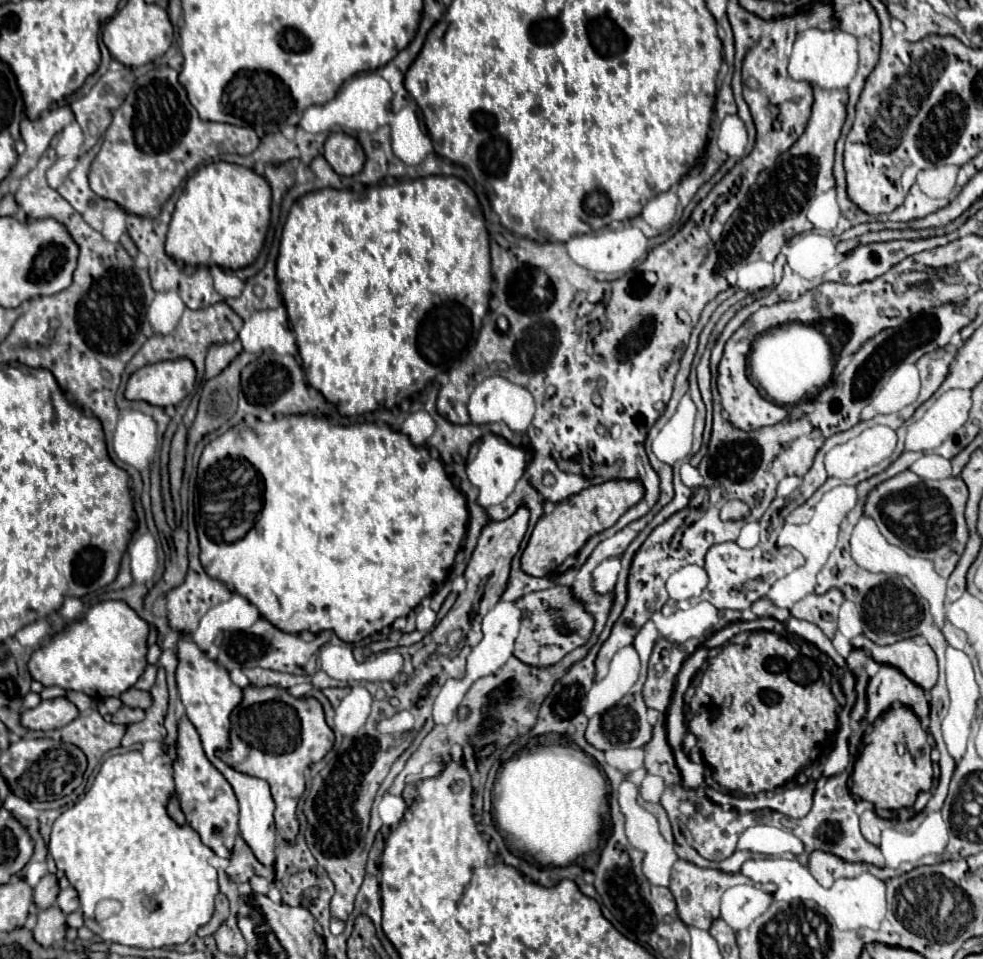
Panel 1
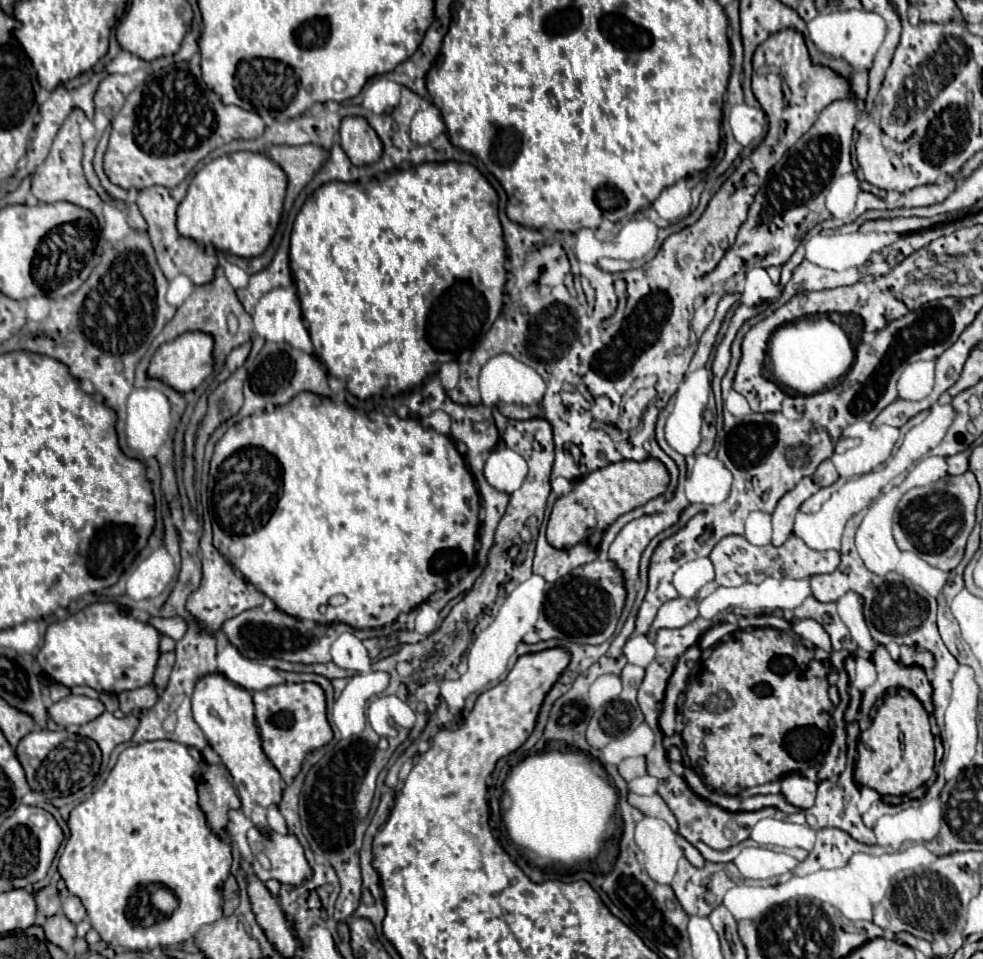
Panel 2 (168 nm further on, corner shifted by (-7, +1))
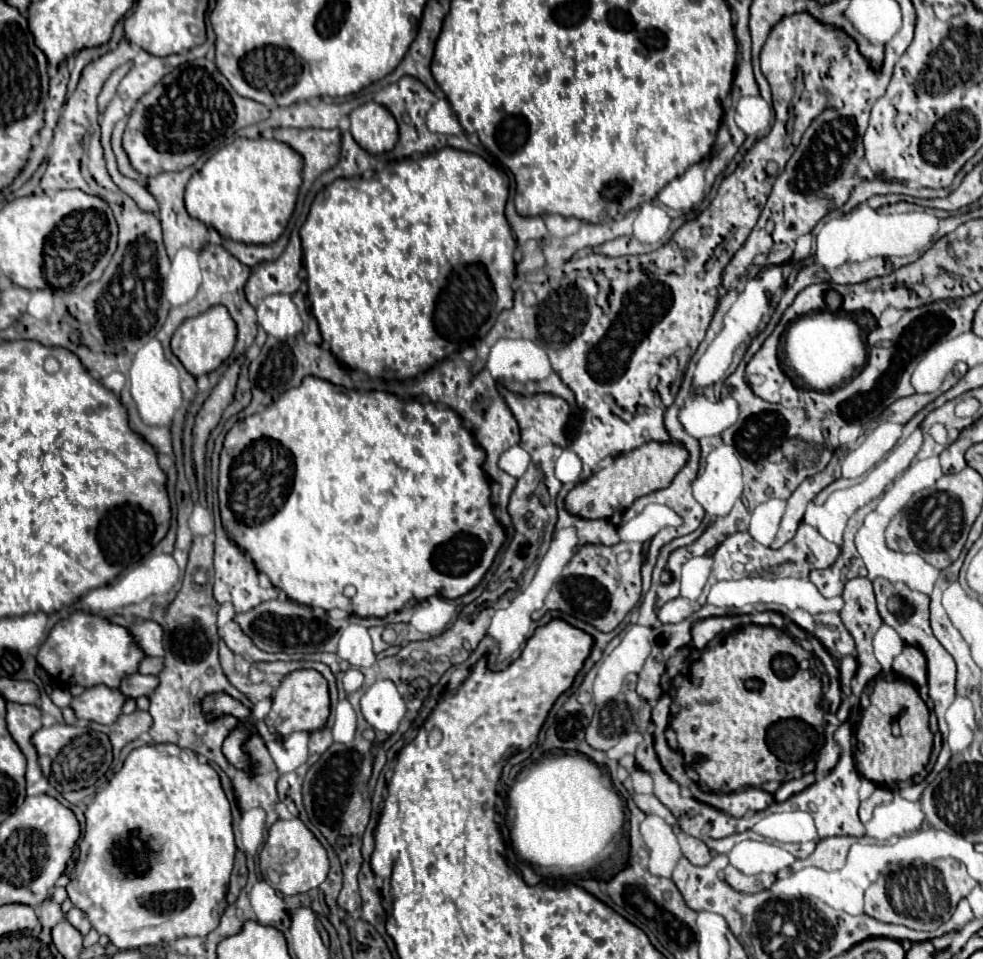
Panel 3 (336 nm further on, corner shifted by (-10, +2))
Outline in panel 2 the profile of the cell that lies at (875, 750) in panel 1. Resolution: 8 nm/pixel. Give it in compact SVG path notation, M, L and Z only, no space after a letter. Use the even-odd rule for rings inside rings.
M889 693L882 701L872 726L858 738L854 778L860 786L868 786L880 796L906 796L924 786L934 772L934 736L928 714L914 694Z

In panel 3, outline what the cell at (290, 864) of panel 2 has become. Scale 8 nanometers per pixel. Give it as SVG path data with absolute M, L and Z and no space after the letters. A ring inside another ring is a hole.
M299 817L279 819L269 829L269 837L263 845L263 861L261 861L263 873L265 873L265 867L275 869L279 873L281 881L277 883L277 889L283 895L297 895L319 887L327 879L329 857L325 847L317 841L317 837L305 827L305 823Z

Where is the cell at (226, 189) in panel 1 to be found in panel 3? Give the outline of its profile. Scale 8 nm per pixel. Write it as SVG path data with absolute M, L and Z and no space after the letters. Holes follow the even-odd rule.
M237 137L233 143L225 145L217 153L213 153L205 165L193 173L189 185L185 189L185 207L191 217L203 221L209 227L215 227L221 237L243 241L243 243L273 243L285 231L301 187L301 157L289 149L289 145L281 145L281 141L273 139L247 139Z

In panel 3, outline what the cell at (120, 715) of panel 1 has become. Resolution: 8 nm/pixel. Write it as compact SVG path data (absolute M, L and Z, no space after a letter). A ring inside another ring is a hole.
M131 673L129 677L123 677L119 689L121 689L127 697L137 699L137 697L141 697L141 695L151 695L157 685L159 685L159 679L157 679L155 675Z

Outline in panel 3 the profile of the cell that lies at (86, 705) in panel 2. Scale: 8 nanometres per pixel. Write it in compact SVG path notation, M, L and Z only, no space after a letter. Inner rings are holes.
M95 685L85 689L79 697L71 701L79 719L111 725L121 715L127 697L119 689L109 689L107 685Z

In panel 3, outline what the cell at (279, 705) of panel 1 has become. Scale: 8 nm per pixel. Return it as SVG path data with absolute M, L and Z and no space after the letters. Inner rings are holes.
M297 669L279 683L273 695L273 707L265 723L273 733L287 737L295 731L321 729L327 721L327 715L329 715L329 691L327 691L325 677L315 669Z

